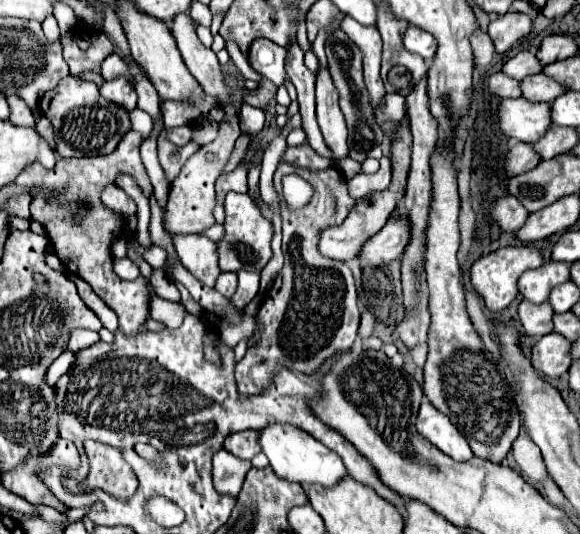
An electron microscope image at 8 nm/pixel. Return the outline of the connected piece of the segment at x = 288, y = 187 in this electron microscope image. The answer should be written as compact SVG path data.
M290 174L290 176L282 178L282 194L284 194L284 202L290 210L300 210L310 202L314 188L302 176Z

